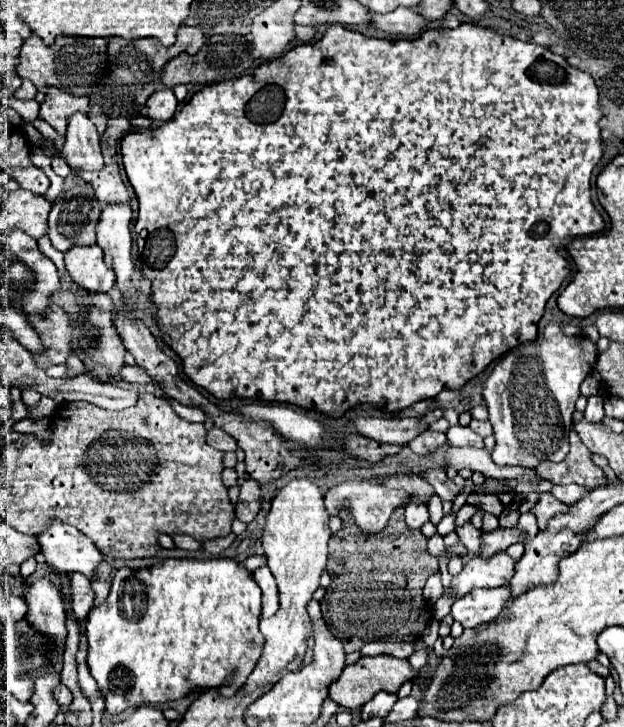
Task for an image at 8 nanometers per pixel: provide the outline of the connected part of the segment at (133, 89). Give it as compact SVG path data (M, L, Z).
M110 38L108 40L108 80L100 82L94 92L90 94L90 118L98 132L102 134L106 130L106 118L122 116L134 112L134 108L142 108L146 100L156 92L162 82L162 68L168 60L174 56L186 52L184 42L176 42L174 46L166 48L156 38L136 38L136 40L124 40L124 38Z

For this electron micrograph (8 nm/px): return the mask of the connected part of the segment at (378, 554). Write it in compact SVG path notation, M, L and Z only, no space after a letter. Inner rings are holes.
M406 501L398 507L398 512L394 512L390 518L390 524L386 524L378 536L366 536L366 532L358 532L350 520L342 520L344 528L332 534L328 542L330 554L326 570L332 578L332 584L322 600L322 614L326 616L328 626L334 626L334 634L344 642L346 654L362 650L366 642L416 642L422 638L424 628L432 622L432 604L424 600L422 590L426 580L438 572L438 558L428 554L426 536L420 530L406 526L404 508L408 503Z

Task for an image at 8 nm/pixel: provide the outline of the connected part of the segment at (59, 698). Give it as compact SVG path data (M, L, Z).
M58 684L58 686L54 688L54 698L56 698L56 702L58 702L60 706L72 704L72 692L70 692L64 684Z

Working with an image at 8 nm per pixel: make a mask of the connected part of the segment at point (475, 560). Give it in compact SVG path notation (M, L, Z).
M500 552L488 560L472 556L462 574L452 578L452 590L456 592L456 598L460 598L474 588L506 586L514 574L514 564L516 562L506 552Z

